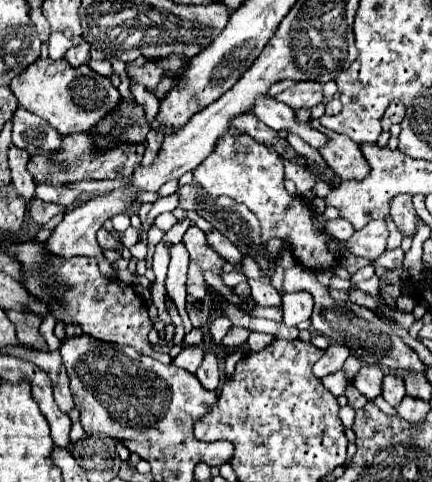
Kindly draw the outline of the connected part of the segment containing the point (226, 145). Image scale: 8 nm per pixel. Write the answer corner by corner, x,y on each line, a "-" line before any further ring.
226,132
222,138
218,138
214,152
194,168
194,182
204,186
214,198
226,194
236,202
244,202
260,220
262,242
268,242
270,238
290,242
294,258
312,272
332,268
340,260
340,254
346,250
350,250
354,256
370,260
376,260
386,250
388,228
384,220
370,222
366,228
354,232
354,236
348,242
338,242
330,238
326,232
314,230
312,210
308,208
304,198
290,196
286,192
282,182
282,170
284,160
274,150
254,142
250,136
238,132

